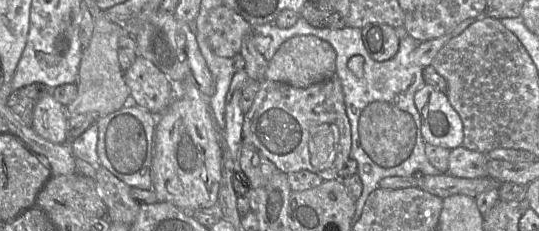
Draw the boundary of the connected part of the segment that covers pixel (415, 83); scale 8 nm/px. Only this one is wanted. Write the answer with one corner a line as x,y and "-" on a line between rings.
299,16
296,24
290,28
282,29
275,23
267,23
254,27
254,34
268,36
271,43
267,51
263,54
265,59
270,61
279,46
296,35
314,35
332,45
336,52
336,76
339,78
344,94
345,110
351,126
351,150
350,158
358,164
357,174
361,178
363,191
359,199
356,200
355,206
358,209
364,208
369,195
377,188
379,182
385,177
402,176
402,177
419,177
423,175
441,174
428,160
425,153
426,142
421,132
420,114
414,103
416,91
425,83
420,66
412,61
412,53
421,43
407,35
400,39
399,50
396,55
386,61
373,60
362,41
361,29
355,27
344,27
341,29
315,28
311,26
303,17

